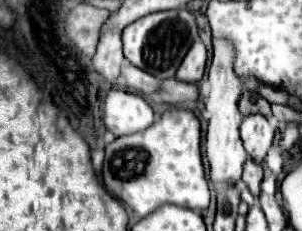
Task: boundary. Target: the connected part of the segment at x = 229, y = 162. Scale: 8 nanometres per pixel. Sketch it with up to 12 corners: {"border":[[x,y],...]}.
{"border":[[213,39],[205,153],[215,185],[235,187],[247,153],[233,45]]}

